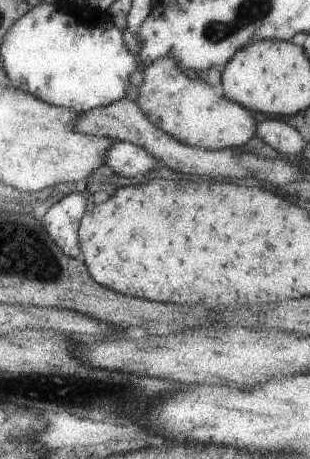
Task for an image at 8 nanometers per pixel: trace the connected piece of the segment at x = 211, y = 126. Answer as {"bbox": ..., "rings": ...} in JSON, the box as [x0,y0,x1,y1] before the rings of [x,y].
{"bbox":[137,56,257,151],"rings":[[[162,56],[150,65],[143,67],[141,71],[143,78],[141,84],[137,86],[137,106],[144,112],[146,119],[151,124],[159,127],[159,130],[172,136],[180,143],[206,151],[218,151],[224,148],[241,147],[256,134],[257,123],[253,121],[252,113],[247,108],[226,99],[224,96],[216,96],[211,87],[203,81],[189,79],[181,72],[172,58]]]}

